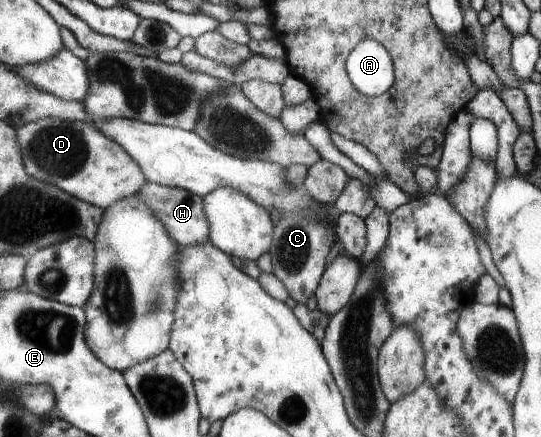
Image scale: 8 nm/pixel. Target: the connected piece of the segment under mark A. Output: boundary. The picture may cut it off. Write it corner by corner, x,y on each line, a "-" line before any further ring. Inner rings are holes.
374,39
360,41
346,61
349,79
366,96
385,93
393,85
393,71
389,52

